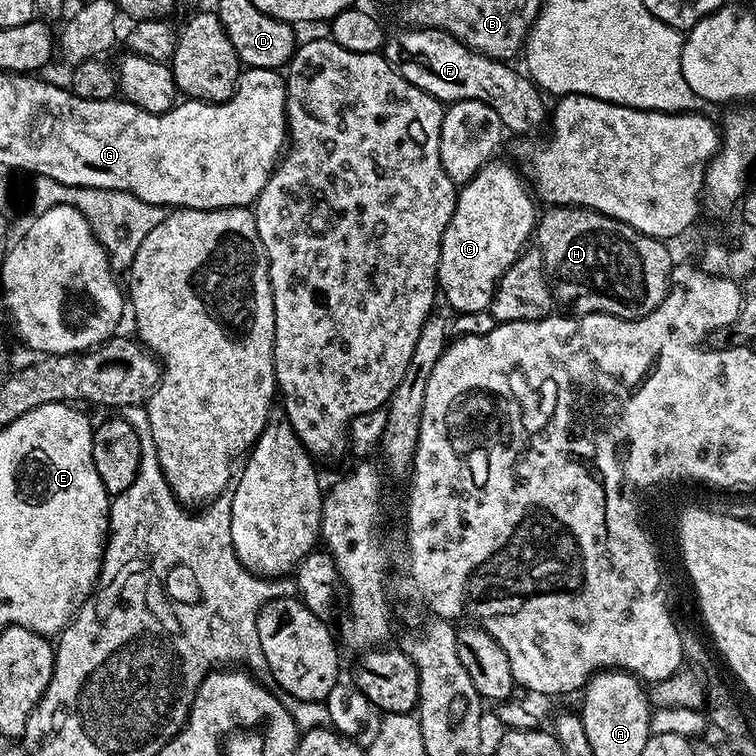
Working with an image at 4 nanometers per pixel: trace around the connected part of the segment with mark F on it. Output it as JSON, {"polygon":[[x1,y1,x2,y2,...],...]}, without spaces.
{"polygon":[[404,26,401,29,387,37,382,53,407,82,448,106,462,100,489,104,498,112,503,127,516,136,536,136,543,128,545,131,550,108,544,105,545,93,536,87,531,76,515,72,511,63,473,52,458,37,440,28]]}

